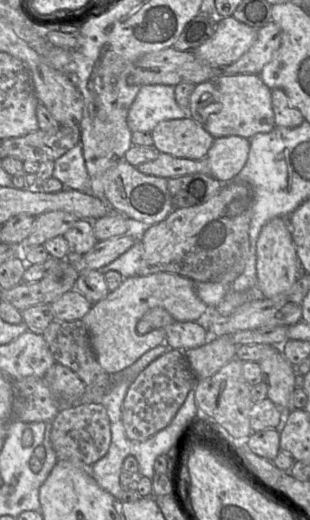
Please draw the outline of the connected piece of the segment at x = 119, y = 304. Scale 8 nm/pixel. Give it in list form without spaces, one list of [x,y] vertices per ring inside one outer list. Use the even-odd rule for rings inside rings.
[[[159,272],[147,276],[132,276],[123,280],[121,285],[108,293],[103,300],[94,303],[83,317],[101,367],[108,374],[116,374],[135,363],[144,353],[166,341],[164,328],[139,334],[137,324],[151,308],[167,310],[174,320],[180,322],[198,321],[208,306],[196,293],[196,282],[177,273]]]

